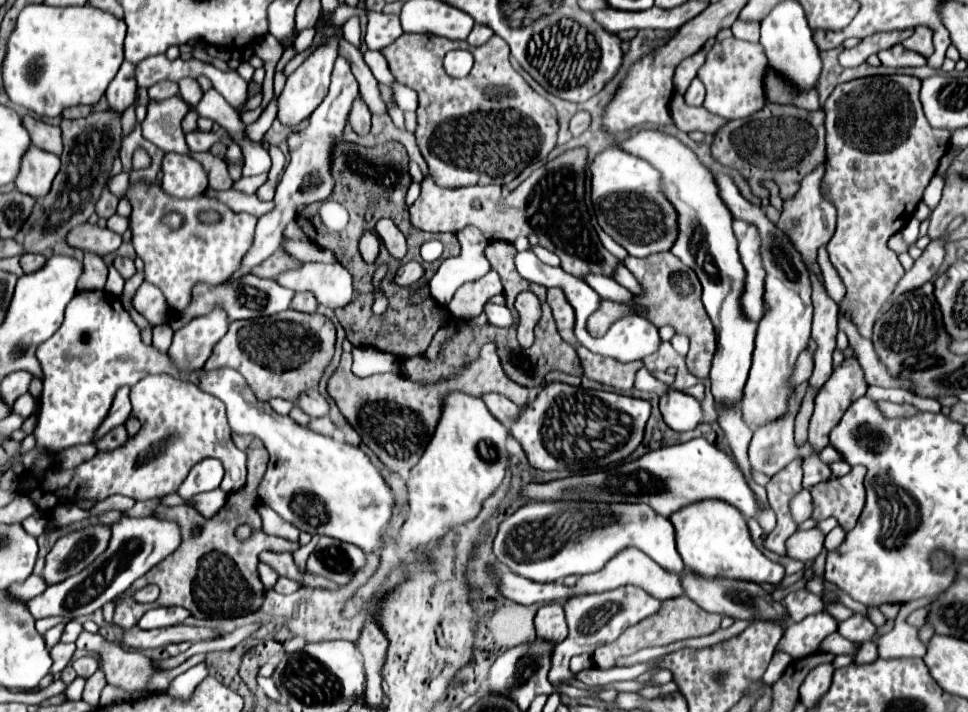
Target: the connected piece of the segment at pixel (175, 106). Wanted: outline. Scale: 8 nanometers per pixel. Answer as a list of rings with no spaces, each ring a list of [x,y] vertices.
[[[166,98],[160,102],[150,100],[148,118],[142,122],[144,138],[164,152],[190,154],[180,128],[184,112],[188,112],[188,106],[182,98]]]

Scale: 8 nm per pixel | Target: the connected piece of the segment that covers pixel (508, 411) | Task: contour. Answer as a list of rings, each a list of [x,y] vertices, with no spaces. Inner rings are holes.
[[[484,394],[482,396],[484,404],[488,406],[488,410],[506,426],[510,428],[510,424],[514,422],[514,418],[518,416],[520,412],[520,406],[516,406],[512,400],[500,396],[500,394]]]

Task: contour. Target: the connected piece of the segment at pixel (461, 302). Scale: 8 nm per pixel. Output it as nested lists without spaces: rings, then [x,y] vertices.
[[[490,270],[484,278],[478,278],[476,282],[466,282],[460,286],[454,294],[454,298],[448,304],[448,310],[456,318],[476,318],[482,314],[482,306],[492,298],[501,294],[503,286],[496,271]]]

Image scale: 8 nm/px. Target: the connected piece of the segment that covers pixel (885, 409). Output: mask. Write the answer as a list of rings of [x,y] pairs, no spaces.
[[[878,400],[876,406],[888,418],[908,418],[908,416],[918,412],[918,408],[914,408],[910,404],[892,404],[892,402],[886,402],[886,400]]]

